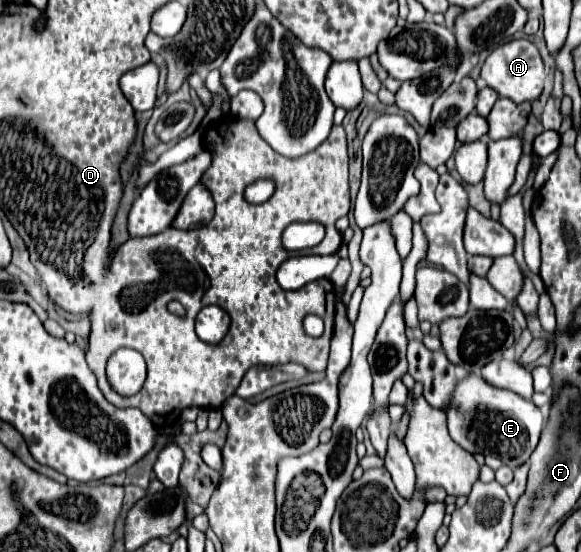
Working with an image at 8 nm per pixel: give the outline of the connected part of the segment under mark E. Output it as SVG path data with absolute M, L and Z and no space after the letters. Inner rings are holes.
M477 373L465 375L459 385L455 385L451 409L445 409L445 413L449 435L459 447L467 449L471 455L481 453L485 457L499 457L509 467L519 467L529 459L545 423L543 413L531 401L511 393L509 389L487 385L487 381Z

